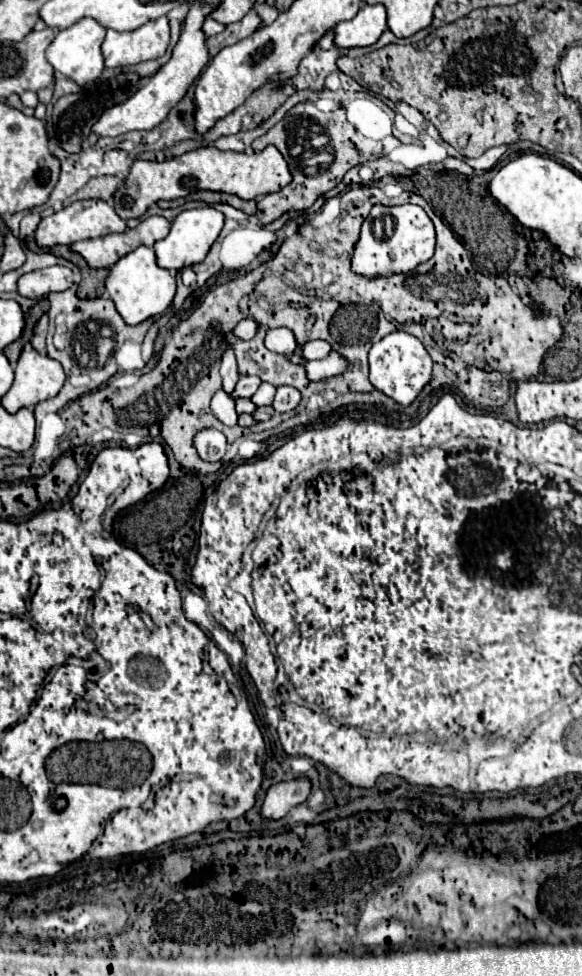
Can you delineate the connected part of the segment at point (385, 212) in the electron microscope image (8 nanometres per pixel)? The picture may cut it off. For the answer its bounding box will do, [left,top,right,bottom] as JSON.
[352,203,434,279]

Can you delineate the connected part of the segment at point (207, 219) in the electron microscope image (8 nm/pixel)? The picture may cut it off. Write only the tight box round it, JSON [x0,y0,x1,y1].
[154,207,224,271]

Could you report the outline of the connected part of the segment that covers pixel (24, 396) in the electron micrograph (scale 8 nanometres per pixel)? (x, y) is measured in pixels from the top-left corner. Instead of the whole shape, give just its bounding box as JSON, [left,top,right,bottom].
[2,345,62,413]

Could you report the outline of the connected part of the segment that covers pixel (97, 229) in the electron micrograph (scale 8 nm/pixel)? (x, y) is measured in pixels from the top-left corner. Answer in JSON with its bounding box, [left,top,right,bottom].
[36,199,126,247]

